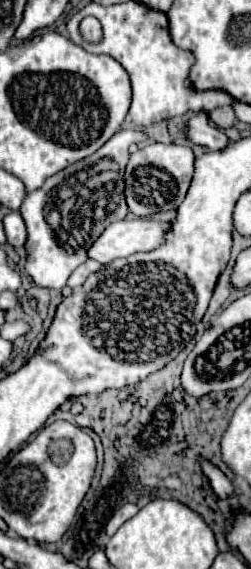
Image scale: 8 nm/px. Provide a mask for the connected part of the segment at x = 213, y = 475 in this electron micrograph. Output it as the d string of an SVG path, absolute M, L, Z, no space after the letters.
M204 462L202 470L204 470L204 474L208 476L208 480L210 480L210 484L212 484L212 490L214 490L220 498L224 498L224 496L232 496L232 492L234 492L232 482L230 482L230 480L228 480L216 466L212 466L210 462Z

